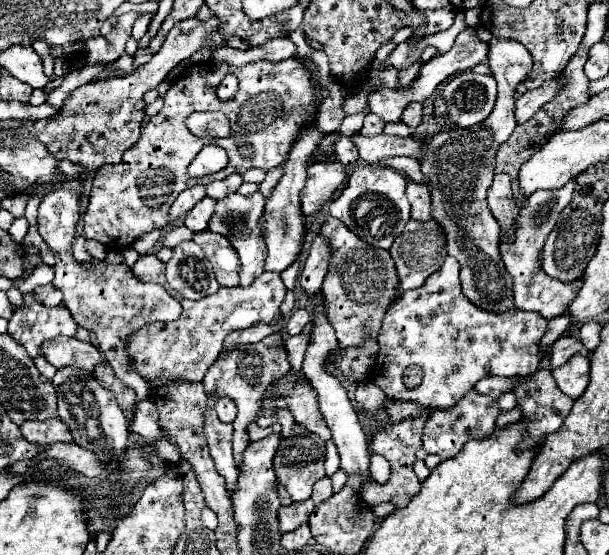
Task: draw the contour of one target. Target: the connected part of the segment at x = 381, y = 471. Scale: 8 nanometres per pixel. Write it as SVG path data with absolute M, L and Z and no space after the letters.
M372 454L370 456L370 472L378 484L384 484L390 478L390 464L382 456Z

